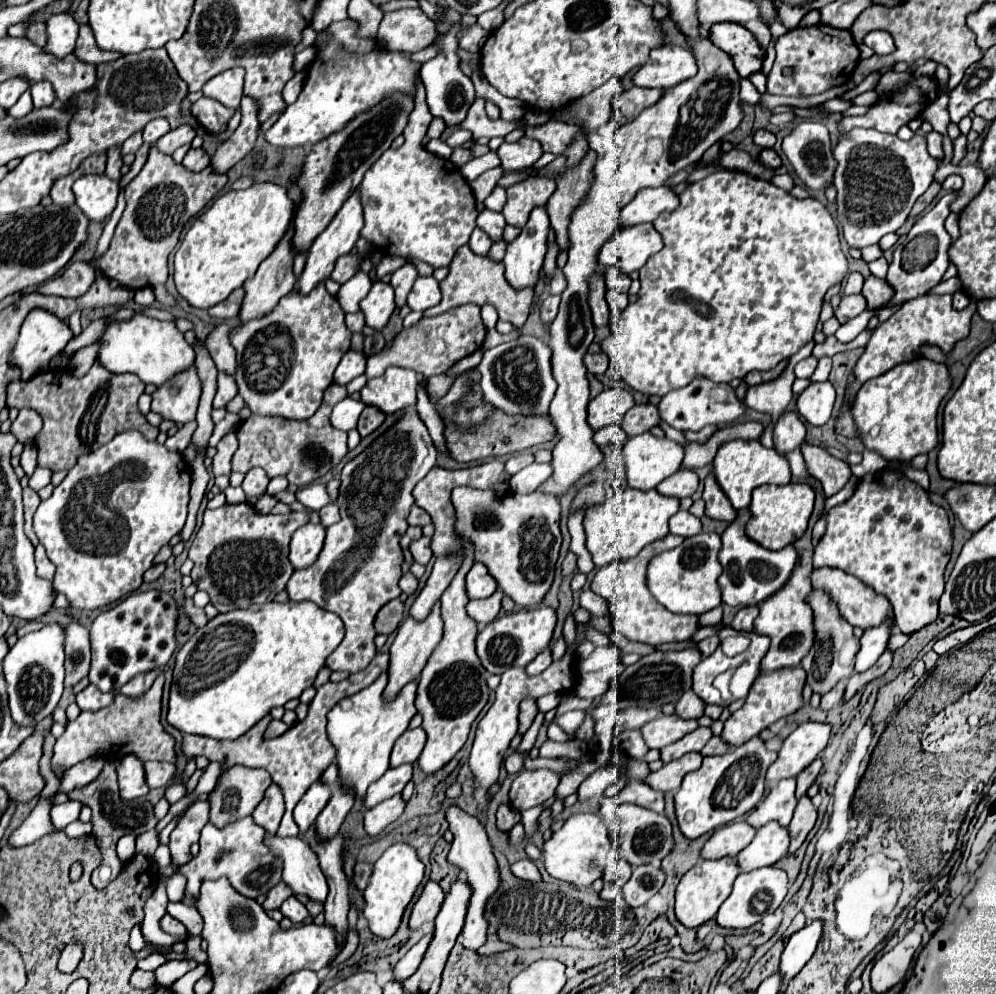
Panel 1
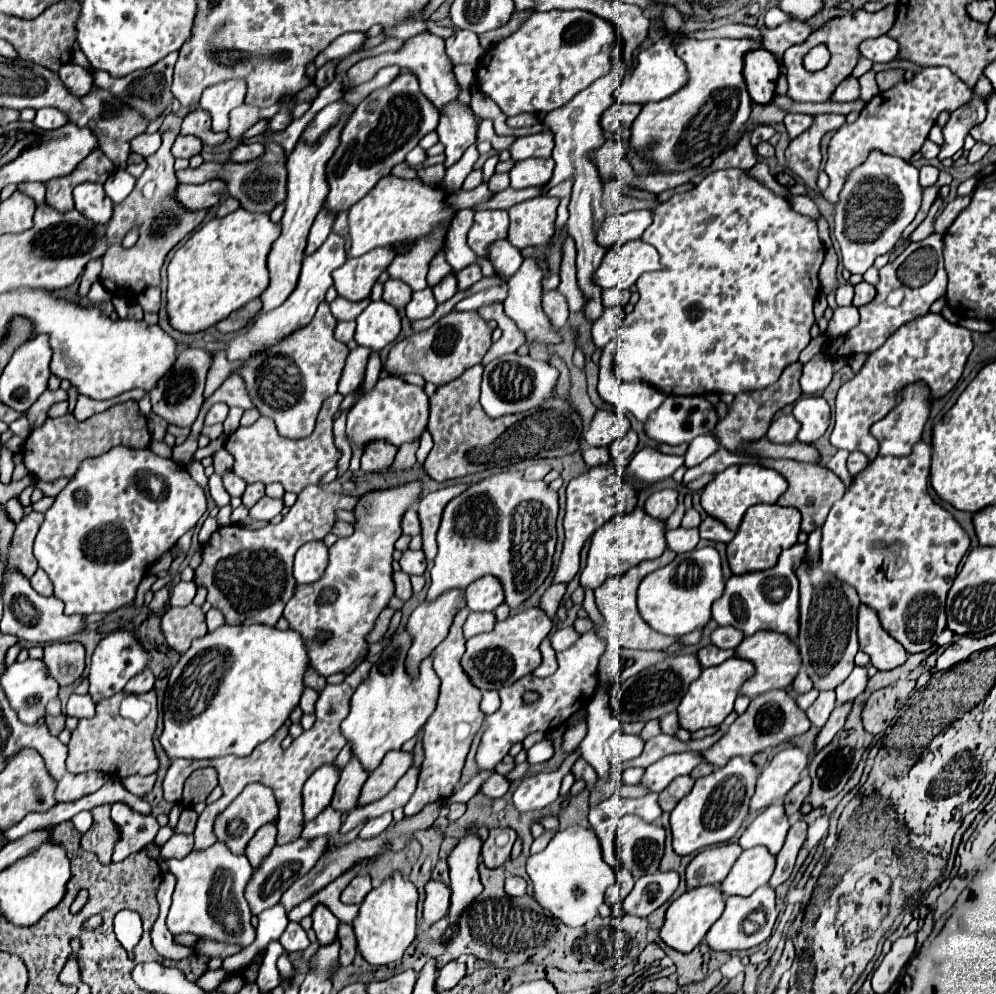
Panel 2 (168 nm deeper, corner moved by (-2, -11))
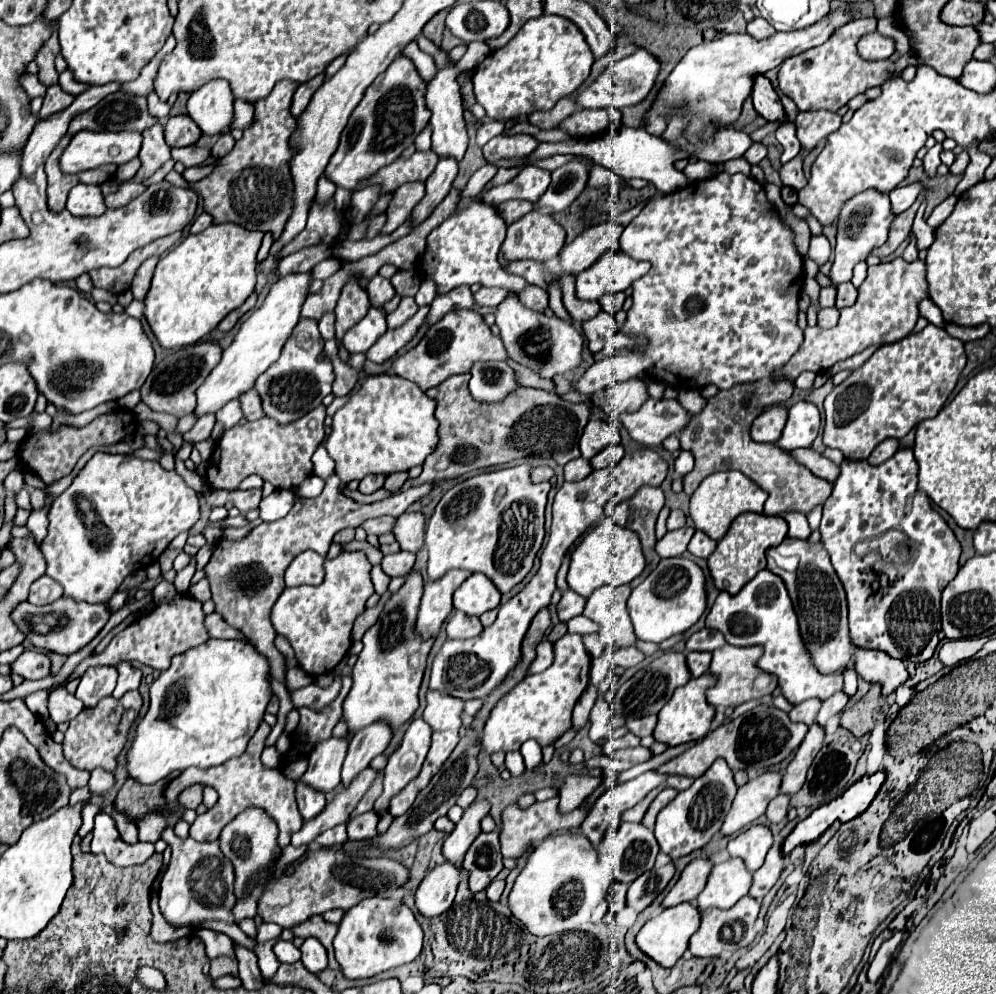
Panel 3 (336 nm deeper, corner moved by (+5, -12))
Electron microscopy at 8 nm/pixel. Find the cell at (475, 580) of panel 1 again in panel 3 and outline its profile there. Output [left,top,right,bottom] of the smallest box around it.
[453,574,501,616]

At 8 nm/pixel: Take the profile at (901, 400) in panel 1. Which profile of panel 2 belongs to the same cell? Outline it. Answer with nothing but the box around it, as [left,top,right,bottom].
[870,383,932,457]

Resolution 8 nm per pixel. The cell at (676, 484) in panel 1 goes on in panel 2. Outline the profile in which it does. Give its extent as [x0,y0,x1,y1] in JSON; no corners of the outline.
[644,489,678,519]

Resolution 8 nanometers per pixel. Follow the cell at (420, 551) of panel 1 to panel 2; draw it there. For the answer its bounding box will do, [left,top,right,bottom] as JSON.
[400,551,426,575]

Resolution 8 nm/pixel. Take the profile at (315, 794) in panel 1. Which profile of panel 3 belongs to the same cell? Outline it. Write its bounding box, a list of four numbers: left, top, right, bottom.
[301,732,351,792]

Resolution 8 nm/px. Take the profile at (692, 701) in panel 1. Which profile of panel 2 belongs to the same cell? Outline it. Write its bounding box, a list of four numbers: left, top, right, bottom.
[660,713,680,735]

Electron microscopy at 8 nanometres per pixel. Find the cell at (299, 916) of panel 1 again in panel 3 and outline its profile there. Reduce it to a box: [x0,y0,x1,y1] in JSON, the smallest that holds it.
[275,940,301,964]

